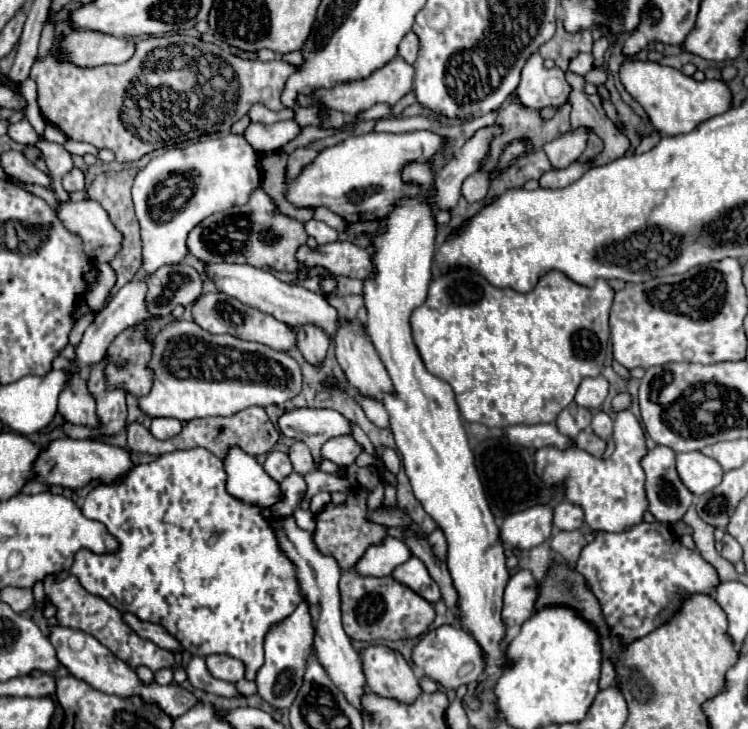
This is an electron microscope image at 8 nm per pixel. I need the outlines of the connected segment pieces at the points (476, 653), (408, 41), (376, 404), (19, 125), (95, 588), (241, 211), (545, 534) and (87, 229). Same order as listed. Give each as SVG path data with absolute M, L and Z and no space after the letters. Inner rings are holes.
M440 626L422 634L418 644L412 648L412 662L424 672L426 678L434 680L446 690L458 690L462 684L476 682L484 668L484 658L478 642L458 626Z
M408 32L398 46L398 56L402 56L408 64L414 64L418 52L420 52L420 38L414 32Z
M362 398L360 404L364 406L364 412L368 416L368 420L372 420L376 426L380 428L390 428L388 426L388 410L384 410L382 402L380 400L374 400L374 398Z
M22 118L16 124L10 124L8 126L8 136L18 144L34 144L34 142L38 142L38 134L34 132L34 128L30 126L30 122L26 118Z
M194 448L194 450L178 450L178 452L170 452L160 456L158 460L150 462L150 464L138 464L134 466L128 476L116 484L116 486L106 486L106 484L98 484L88 496L86 502L82 506L82 512L86 518L98 520L102 522L110 534L114 534L120 542L120 552L118 554L102 554L96 556L88 550L80 550L76 554L76 562L72 566L72 574L80 580L80 584L90 592L96 594L100 598L104 598L110 606L118 608L120 612L130 612L136 614L140 620L144 622L152 622L152 624L160 624L164 626L176 640L180 640L180 644L184 646L186 652L190 652L192 656L210 656L210 654L228 654L232 658L238 658L246 664L245 678L254 681L258 668L264 662L264 650L262 650L262 642L266 632L270 630L272 624L284 620L286 616L290 616L294 612L294 608L300 604L302 596L298 590L298 580L296 580L296 568L292 564L292 560L278 550L278 534L274 534L270 522L262 516L262 510L258 506L248 506L246 502L240 502L238 498L232 498L226 492L226 474L224 474L224 462L214 456L212 452L204 450L204 448Z
M256 188L248 204L204 218L188 236L188 250L204 264L250 264L278 272L296 272L300 266L296 250L306 244L306 238L302 222L280 214L274 200L262 188Z
M544 504L510 514L502 524L500 538L520 550L542 544L552 534L552 510L552 504Z
M94 200L60 202L56 216L62 226L82 240L84 254L90 260L110 262L120 246L120 234L110 224L108 214Z

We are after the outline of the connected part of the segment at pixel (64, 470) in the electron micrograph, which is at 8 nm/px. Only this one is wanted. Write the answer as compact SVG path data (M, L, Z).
M54 440L46 446L46 450L36 460L36 478L40 482L46 482L50 486L62 486L70 490L78 490L88 486L90 482L112 482L112 478L120 478L128 466L134 466L130 452L120 446L112 446L100 440Z

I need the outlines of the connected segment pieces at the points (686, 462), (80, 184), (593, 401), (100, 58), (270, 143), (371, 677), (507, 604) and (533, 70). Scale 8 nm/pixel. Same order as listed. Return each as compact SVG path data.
M702 452L676 454L676 468L684 486L696 496L702 496L708 490L716 488L720 484L720 478L724 476L722 466Z
M72 168L68 174L64 174L62 186L64 186L66 192L72 192L72 190L84 190L84 172L78 170L78 168Z
M596 376L596 378L584 378L574 402L578 406L586 406L586 408L598 408L608 396L608 380L604 376Z
M74 30L62 38L54 54L60 62L74 62L80 68L124 64L134 54L134 40L114 38L90 30Z
M284 120L284 122L274 122L274 124L254 124L246 128L242 134L256 152L272 152L280 150L286 142L290 142L296 134L300 132L300 126L294 120Z
M370 646L362 652L368 688L382 698L412 704L422 694L420 680L400 652L388 646Z
M530 570L516 572L504 590L504 622L514 628L522 626L536 608L536 578Z
M540 52L532 54L522 70L522 82L516 88L516 96L526 108L540 110L544 106L554 106L556 110L564 106L570 98L572 86L566 80L564 70L558 66L546 68Z

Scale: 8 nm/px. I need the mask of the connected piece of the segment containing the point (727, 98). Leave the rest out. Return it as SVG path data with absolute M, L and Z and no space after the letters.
M628 60L620 68L620 78L624 88L642 104L652 126L666 136L680 136L692 132L700 122L724 114L732 108L732 94L722 80L702 80L696 82L684 76L680 70L660 66L658 62Z

